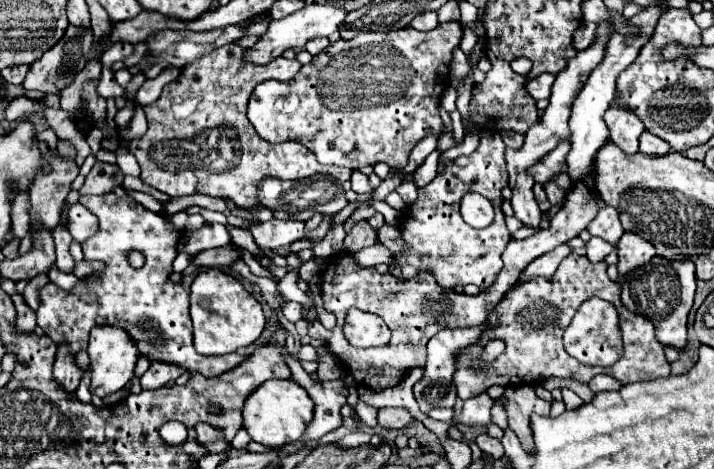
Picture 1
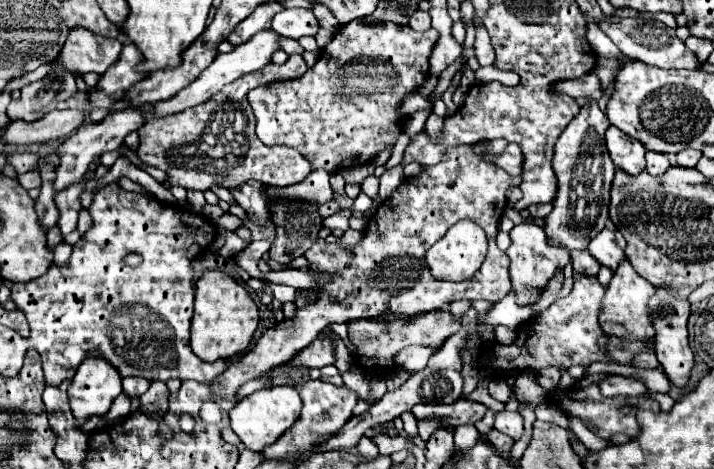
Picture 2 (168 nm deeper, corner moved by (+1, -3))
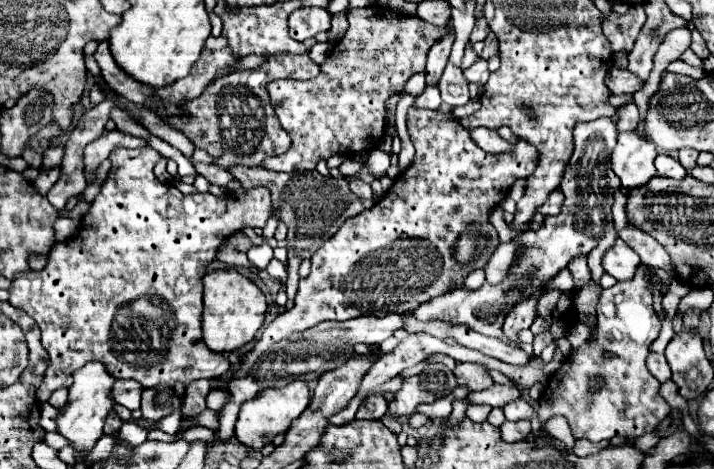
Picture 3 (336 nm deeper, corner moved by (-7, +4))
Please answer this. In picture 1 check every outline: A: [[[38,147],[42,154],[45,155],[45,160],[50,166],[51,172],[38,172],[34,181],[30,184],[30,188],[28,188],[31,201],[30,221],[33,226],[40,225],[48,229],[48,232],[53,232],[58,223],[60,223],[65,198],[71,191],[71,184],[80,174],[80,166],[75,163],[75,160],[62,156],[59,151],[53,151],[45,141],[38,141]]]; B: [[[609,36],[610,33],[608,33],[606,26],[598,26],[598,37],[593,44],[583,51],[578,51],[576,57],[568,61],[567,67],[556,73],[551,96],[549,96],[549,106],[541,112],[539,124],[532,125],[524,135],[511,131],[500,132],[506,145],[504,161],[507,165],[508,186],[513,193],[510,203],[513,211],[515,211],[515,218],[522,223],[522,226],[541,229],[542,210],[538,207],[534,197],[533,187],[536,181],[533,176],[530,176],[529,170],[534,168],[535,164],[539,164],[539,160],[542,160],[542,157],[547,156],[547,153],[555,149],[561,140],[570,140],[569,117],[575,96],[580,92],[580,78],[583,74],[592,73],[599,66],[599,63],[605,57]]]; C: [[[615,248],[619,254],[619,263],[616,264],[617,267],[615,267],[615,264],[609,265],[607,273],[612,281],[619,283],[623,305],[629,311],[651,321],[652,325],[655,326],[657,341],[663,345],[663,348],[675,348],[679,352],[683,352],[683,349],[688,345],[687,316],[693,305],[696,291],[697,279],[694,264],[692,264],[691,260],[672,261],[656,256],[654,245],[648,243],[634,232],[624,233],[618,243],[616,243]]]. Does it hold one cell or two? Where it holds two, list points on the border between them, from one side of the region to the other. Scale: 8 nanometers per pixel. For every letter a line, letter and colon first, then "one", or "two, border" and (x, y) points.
A: one
B: two, border (524, 135), (523, 143), (517, 149), (506, 147)
C: two, border (655, 256), (625, 277), (617, 271), (617, 267)

